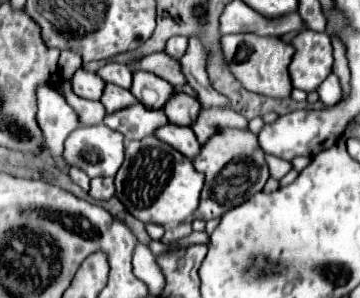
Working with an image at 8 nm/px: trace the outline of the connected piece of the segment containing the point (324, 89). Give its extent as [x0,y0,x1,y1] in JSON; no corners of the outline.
[316,75,340,105]

